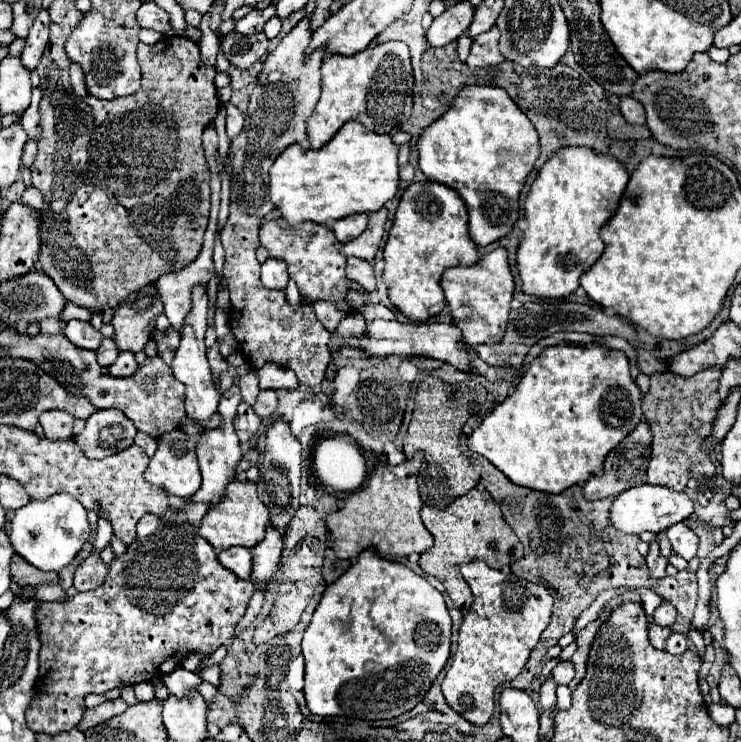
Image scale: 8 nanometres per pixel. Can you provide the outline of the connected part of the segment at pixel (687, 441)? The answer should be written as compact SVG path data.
M702 370L690 378L656 372L650 376L650 390L642 394L644 420L652 430L652 456L646 472L648 484L660 484L676 492L686 490L688 478L714 474L714 462L702 452L702 440L710 434L720 406L718 380L722 370Z

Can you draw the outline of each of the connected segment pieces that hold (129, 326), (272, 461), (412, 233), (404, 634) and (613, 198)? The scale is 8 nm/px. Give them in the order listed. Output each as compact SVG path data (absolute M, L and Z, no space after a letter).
M148 284L132 294L116 308L112 326L116 328L116 344L120 350L140 352L148 344L148 334L154 330L154 318L162 314L164 306L156 286Z
M274 422L270 430L266 432L266 448L260 458L260 478L258 478L258 498L266 504L270 510L270 522L280 530L280 534L286 534L290 522L292 522L292 512L298 510L298 494L300 494L300 462L302 462L302 446L300 442L292 436L290 428L286 422Z
M432 180L410 184L398 204L392 228L388 232L388 240L384 244L384 284L388 286L388 296L392 304L410 320L426 322L428 318L442 312L446 306L444 292L440 288L440 276L450 266L472 266L478 262L478 248L468 234L468 210L464 200L448 186Z
M364 550L356 564L324 590L304 632L308 710L318 716L354 716L362 720L396 718L412 710L444 668L450 656L450 636L452 618L444 596L408 566L380 558L376 550Z
M566 146L564 150L558 150L540 168L540 174L536 176L526 196L524 208L528 228L524 230L524 240L516 254L516 264L522 278L522 292L538 298L566 298L580 286L580 276L604 252L600 228L616 212L628 178L630 176L618 158L610 154L596 154L594 150L584 150L582 146Z

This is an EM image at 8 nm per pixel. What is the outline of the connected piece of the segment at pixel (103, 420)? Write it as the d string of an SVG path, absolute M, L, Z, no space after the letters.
M98 410L86 420L86 428L76 436L88 458L106 458L134 444L136 426L120 410Z

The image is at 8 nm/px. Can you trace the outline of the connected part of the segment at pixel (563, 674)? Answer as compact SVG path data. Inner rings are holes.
M558 662L556 668L552 670L552 680L554 684L570 684L570 680L574 678L574 666L572 662Z

